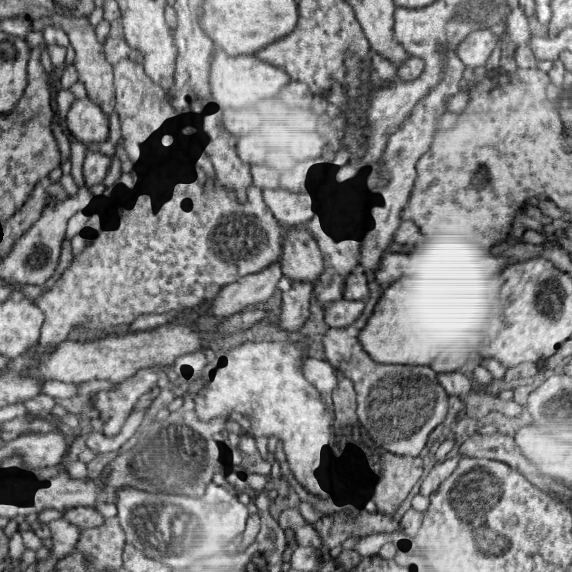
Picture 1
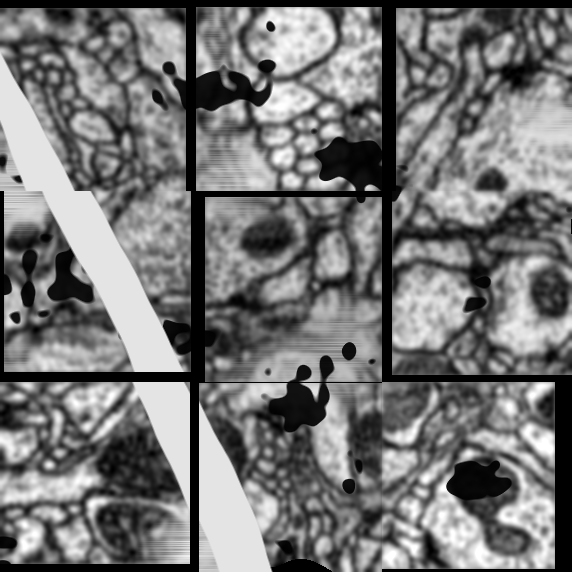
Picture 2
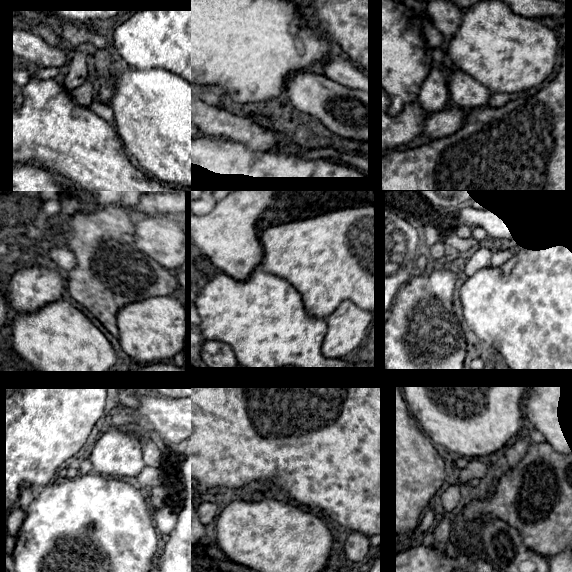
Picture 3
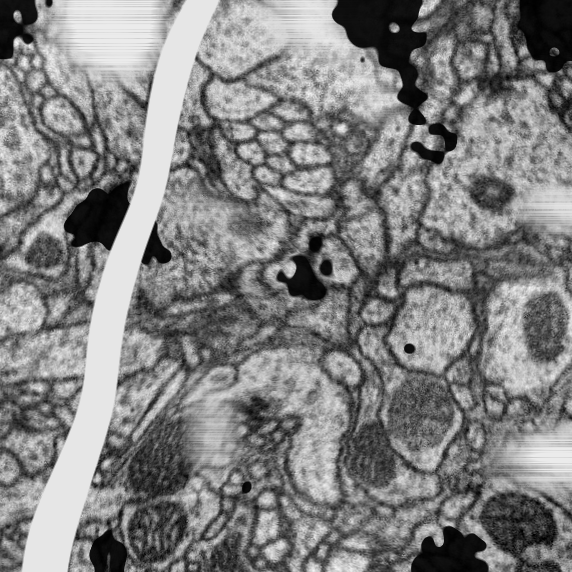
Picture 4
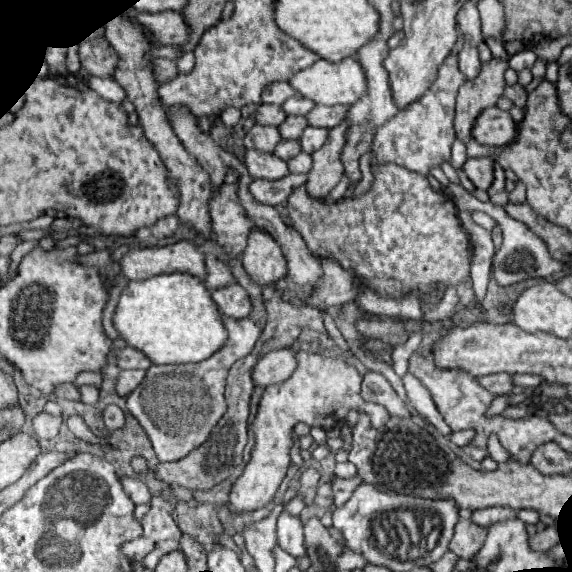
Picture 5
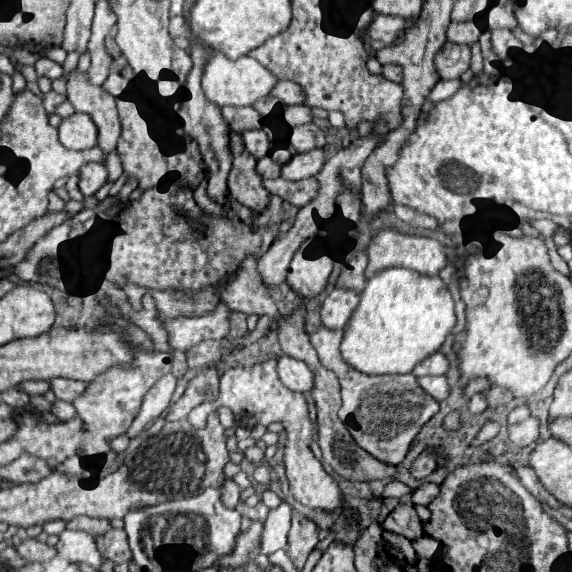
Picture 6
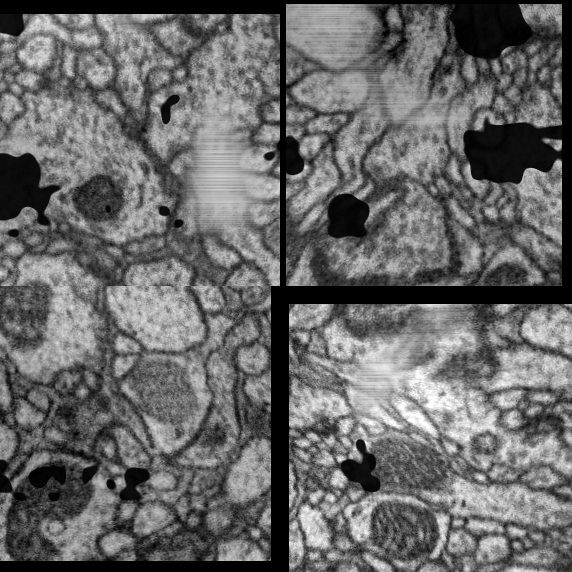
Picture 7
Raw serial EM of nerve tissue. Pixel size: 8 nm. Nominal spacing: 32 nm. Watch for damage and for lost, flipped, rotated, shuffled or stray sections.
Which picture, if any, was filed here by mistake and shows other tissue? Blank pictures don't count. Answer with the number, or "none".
3

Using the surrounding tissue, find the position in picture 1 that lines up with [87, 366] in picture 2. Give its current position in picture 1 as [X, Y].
[103, 370]

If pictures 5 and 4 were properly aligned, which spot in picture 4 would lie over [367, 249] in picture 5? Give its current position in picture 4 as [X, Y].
[209, 246]

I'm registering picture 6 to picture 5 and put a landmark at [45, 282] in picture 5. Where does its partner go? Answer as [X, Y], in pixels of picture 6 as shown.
[524, 272]

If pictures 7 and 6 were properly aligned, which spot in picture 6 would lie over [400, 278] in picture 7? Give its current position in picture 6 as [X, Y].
[155, 278]

